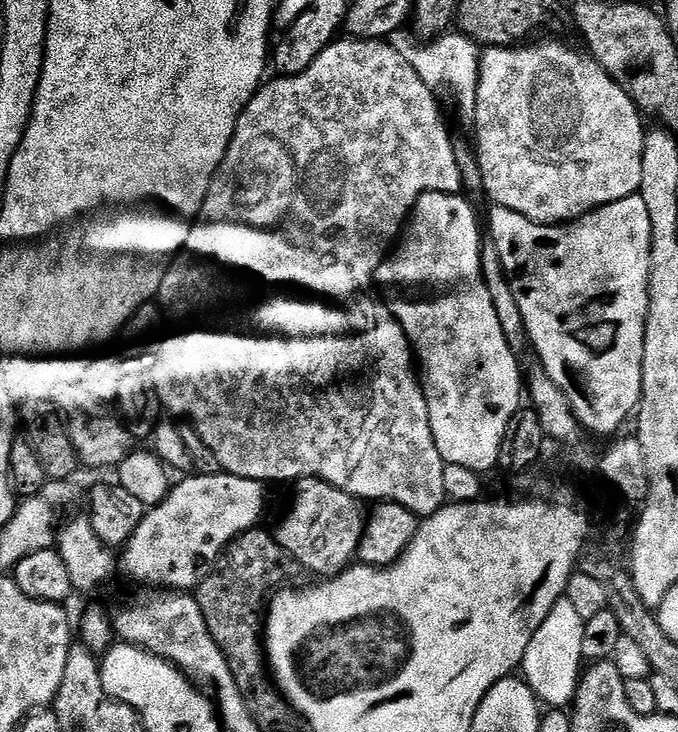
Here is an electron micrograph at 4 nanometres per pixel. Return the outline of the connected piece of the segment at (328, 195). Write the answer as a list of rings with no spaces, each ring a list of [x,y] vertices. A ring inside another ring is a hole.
[[[337,38],[330,46],[326,46],[326,50],[322,50],[322,54],[318,54],[318,58],[314,58],[314,62],[310,62],[310,66],[306,70],[302,70],[302,74],[280,76],[275,79],[272,81],[269,79],[261,87],[260,91],[256,93],[255,98],[244,107],[244,113],[240,115],[240,121],[234,130],[234,138],[226,150],[226,158],[222,158],[214,178],[210,182],[210,190],[206,194],[206,202],[202,206],[200,213],[197,214],[196,219],[192,222],[190,238],[186,238],[183,252],[179,253],[172,263],[168,265],[168,272],[165,274],[164,281],[160,287],[158,300],[162,305],[163,311],[171,319],[172,316],[176,319],[176,328],[180,332],[174,333],[169,340],[167,337],[163,341],[162,355],[158,360],[160,373],[155,373],[154,376],[156,393],[160,395],[161,405],[167,411],[169,408],[174,415],[185,416],[186,419],[193,420],[196,423],[196,432],[200,435],[201,442],[216,455],[216,460],[220,463],[217,465],[223,471],[229,472],[231,476],[241,476],[242,478],[250,478],[261,482],[269,482],[268,480],[299,482],[306,478],[318,478],[319,480],[330,482],[330,486],[338,486],[338,490],[346,490],[346,494],[356,497],[361,502],[372,500],[371,502],[401,504],[406,506],[406,510],[410,510],[418,517],[427,518],[433,516],[446,503],[446,486],[444,485],[445,462],[438,454],[438,446],[434,442],[434,434],[430,430],[428,399],[424,396],[422,380],[418,375],[417,365],[414,363],[412,345],[408,343],[408,335],[402,330],[402,326],[392,317],[392,312],[388,309],[387,303],[374,291],[374,281],[378,266],[393,251],[397,241],[401,239],[408,217],[411,216],[412,208],[418,202],[418,198],[422,198],[422,194],[427,192],[450,192],[456,194],[464,188],[462,174],[458,166],[458,158],[456,157],[454,136],[448,133],[448,128],[444,125],[444,116],[440,113],[439,102],[436,101],[437,93],[433,89],[428,88],[426,82],[422,82],[422,78],[418,78],[414,66],[410,66],[410,62],[406,62],[406,58],[402,58],[402,54],[398,54],[398,50],[394,50],[391,43],[382,40]]]

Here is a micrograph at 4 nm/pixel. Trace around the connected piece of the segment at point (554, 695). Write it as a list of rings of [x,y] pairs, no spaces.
[[[566,598],[559,600],[554,610],[546,614],[546,622],[538,626],[538,634],[530,638],[530,646],[526,646],[522,665],[523,679],[528,681],[541,705],[549,709],[567,709],[576,699],[576,687],[580,684],[582,665],[585,663],[582,654],[585,623],[570,601]]]

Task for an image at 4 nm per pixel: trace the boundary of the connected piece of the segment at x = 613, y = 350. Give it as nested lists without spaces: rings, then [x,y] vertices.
[[[639,194],[630,198],[618,198],[618,202],[610,202],[593,212],[587,212],[567,224],[539,224],[530,222],[530,218],[522,218],[509,208],[493,207],[492,213],[486,216],[486,224],[492,227],[490,239],[498,246],[498,258],[502,258],[504,273],[508,275],[510,286],[514,290],[514,302],[518,302],[518,310],[522,310],[524,325],[528,331],[531,347],[540,355],[539,367],[564,392],[568,405],[580,423],[581,429],[597,432],[600,436],[608,436],[616,432],[639,409],[640,391],[642,390],[642,350],[644,349],[644,331],[646,330],[646,314],[648,313],[648,279],[650,278],[650,214],[646,210],[646,202],[642,202]]]

